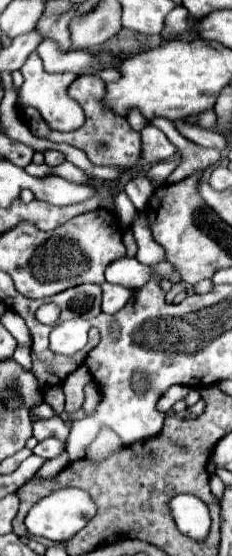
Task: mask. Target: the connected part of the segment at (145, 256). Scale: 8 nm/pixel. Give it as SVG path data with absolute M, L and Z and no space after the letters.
M142 213L140 219L132 225L132 233L134 233L136 243L138 243L136 259L138 259L142 265L158 265L158 263L166 261L164 249L160 249L160 245L152 239L152 235L150 235L150 231L148 231L148 223L144 223L144 213Z

